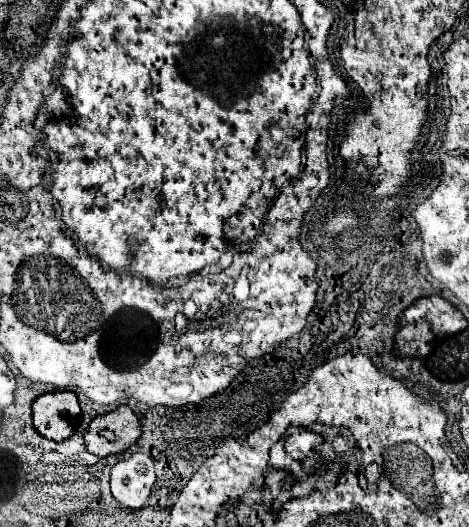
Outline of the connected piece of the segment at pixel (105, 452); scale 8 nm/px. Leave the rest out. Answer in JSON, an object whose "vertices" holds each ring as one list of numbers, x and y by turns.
{"vertices":[[120,405,118,409,96,417,90,423,84,441,90,453,98,457,110,457,124,453,138,441,140,435,142,423,138,415,128,405]]}

